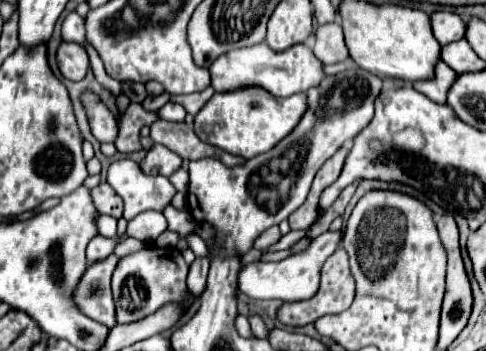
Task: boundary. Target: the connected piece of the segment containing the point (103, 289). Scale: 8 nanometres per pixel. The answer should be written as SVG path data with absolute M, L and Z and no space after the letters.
M107 256L87 266L73 290L73 302L87 318L113 328L117 324L115 306L111 302L111 274L117 266L117 256Z

